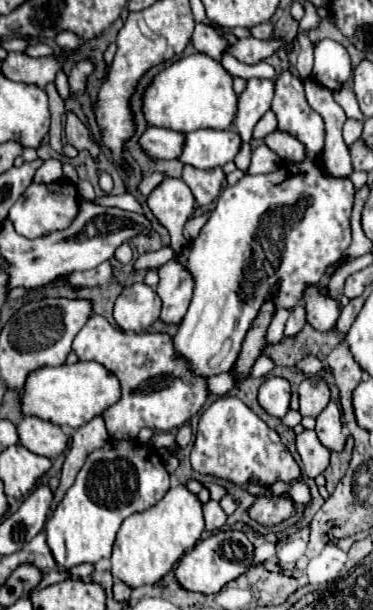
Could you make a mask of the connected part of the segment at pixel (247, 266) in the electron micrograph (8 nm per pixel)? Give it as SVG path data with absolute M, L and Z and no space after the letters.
M289 70L277 74L275 82L275 98L271 110L277 116L277 124L281 132L297 138L305 148L305 160L289 162L287 172L295 174L261 174L251 176L245 174L237 184L225 186L221 196L217 198L215 210L207 224L201 228L197 240L193 240L189 250L189 270L195 278L195 292L191 306L181 320L179 332L175 334L175 350L187 358L191 370L201 376L215 376L229 370L243 346L247 332L253 328L255 318L265 302L273 302L275 310L287 308L291 310L295 304L303 300L303 294L309 286L317 286L325 276L327 268L339 262L345 250L351 244L351 228L349 216L353 208L355 190L349 180L335 180L323 172L321 152L325 146L325 122L323 118L307 104L303 80L293 76Z

